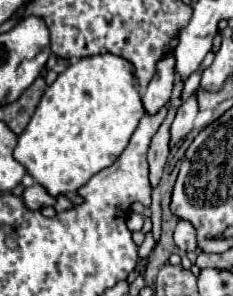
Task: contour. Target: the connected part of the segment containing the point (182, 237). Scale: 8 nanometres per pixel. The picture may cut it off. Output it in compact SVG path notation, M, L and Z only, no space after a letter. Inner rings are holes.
M179 220L177 228L175 228L175 244L183 252L195 252L195 248L197 248L197 234L195 234L195 226L191 222Z

